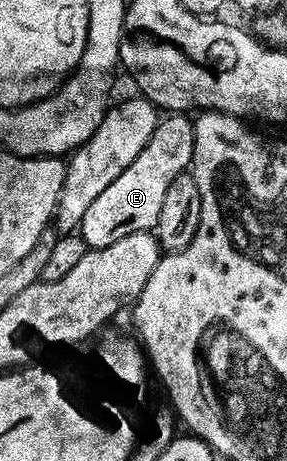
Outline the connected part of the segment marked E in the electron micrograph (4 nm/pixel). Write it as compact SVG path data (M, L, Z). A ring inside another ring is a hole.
M184 114L165 117L157 123L142 154L138 154L138 158L134 158L134 162L130 162L130 166L126 166L126 170L122 170L122 174L118 174L118 178L114 178L94 202L90 202L86 214L82 214L78 235L89 248L105 248L118 242L118 238L126 238L126 234L152 232L158 214L162 214L162 201L166 198L166 190L170 190L170 182L189 171L194 154L193 121Z

